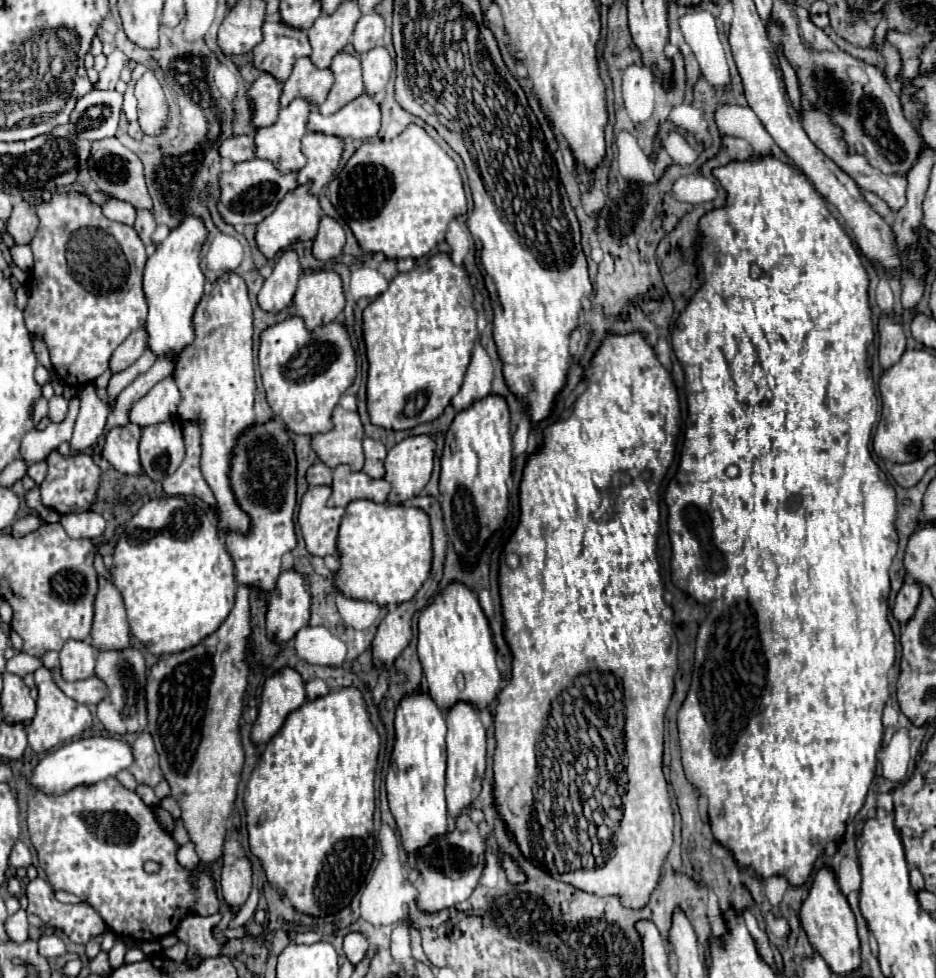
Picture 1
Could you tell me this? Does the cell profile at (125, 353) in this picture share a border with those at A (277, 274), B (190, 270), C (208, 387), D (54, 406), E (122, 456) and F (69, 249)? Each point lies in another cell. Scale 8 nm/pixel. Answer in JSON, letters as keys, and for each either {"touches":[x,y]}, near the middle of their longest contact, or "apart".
{"A":"apart","B":{"touches":[147,336]},"C":"apart","D":"apart","E":"apart","F":{"touches":[121,343]}}

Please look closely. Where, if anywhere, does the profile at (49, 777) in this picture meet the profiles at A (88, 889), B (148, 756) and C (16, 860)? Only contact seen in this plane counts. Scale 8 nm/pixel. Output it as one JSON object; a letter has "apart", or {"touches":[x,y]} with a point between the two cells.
{"A":{"touches":[74,787]},"B":{"touches":[134,754]},"C":"apart"}

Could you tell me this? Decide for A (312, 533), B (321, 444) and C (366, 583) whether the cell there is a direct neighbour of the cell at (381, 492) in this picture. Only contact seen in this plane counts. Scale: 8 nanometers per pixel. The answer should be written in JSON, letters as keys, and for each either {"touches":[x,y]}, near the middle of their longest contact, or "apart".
{"A":{"touches":[329,498]},"B":{"touches":[349,467]},"C":{"touches":[366,499]}}

